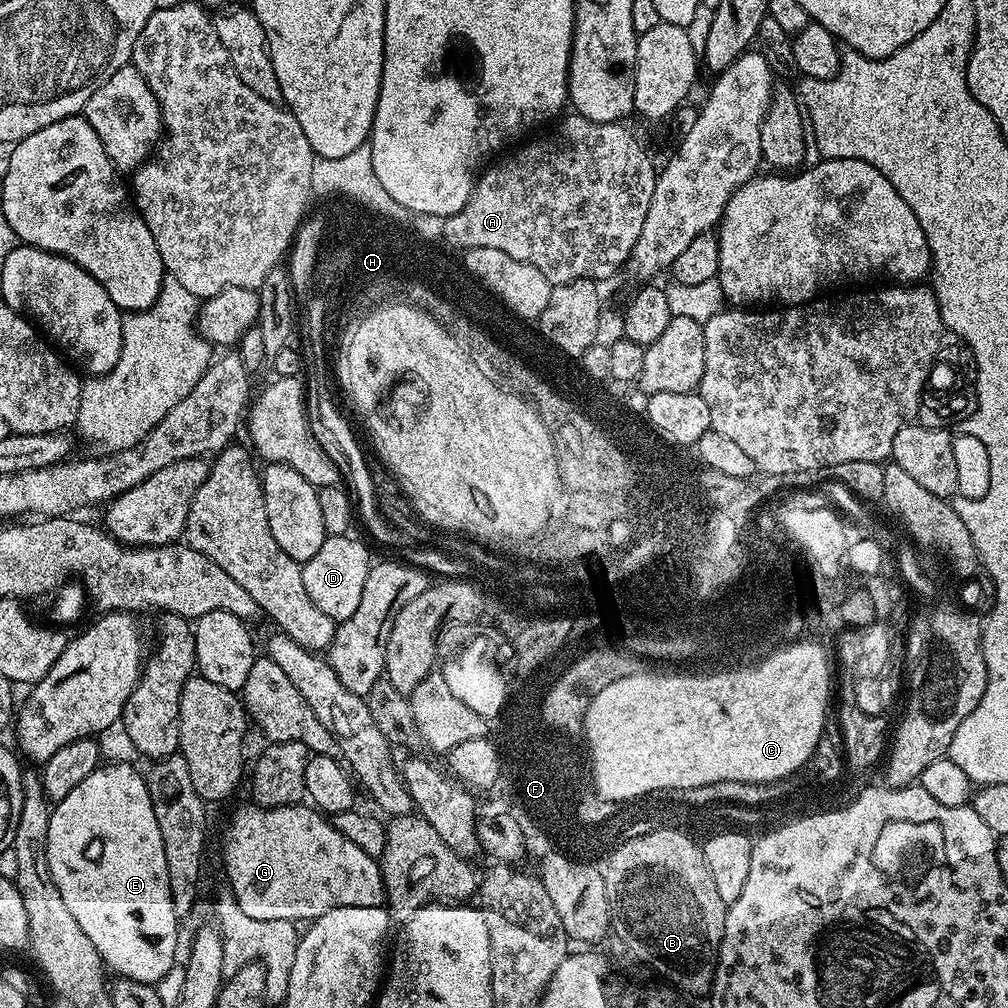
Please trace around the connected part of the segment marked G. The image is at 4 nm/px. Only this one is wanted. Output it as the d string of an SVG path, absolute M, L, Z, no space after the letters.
M245 802L241 808L234 809L224 832L224 872L228 875L227 887L249 918L317 920L322 914L342 906L379 908L385 903L384 879L377 857L364 853L350 838L338 834L325 813L304 802L281 808L262 808L259 804Z

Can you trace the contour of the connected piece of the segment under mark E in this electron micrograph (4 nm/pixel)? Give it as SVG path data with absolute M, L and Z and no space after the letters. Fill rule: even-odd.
M108 764L98 767L90 778L82 778L66 798L55 801L51 809L50 830L48 831L48 857L50 858L50 874L54 874L54 886L58 886L58 894L66 902L66 910L77 920L78 926L94 942L94 950L104 959L109 969L116 971L117 977L142 982L153 986L159 985L160 979L172 968L176 960L176 943L180 940L178 917L174 910L174 902L170 898L170 874L166 874L166 850L162 846L162 830L158 830L158 818L154 818L154 806L148 793L148 782L143 775L140 776L128 764Z

